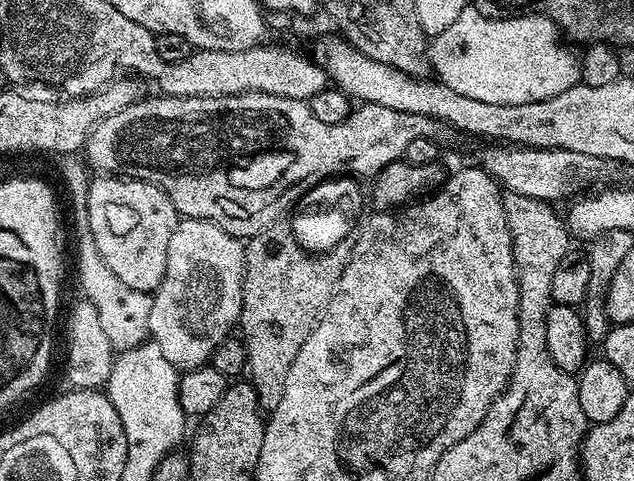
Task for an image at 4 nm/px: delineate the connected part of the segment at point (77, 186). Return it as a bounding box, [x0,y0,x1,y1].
[56,152,153,349]

